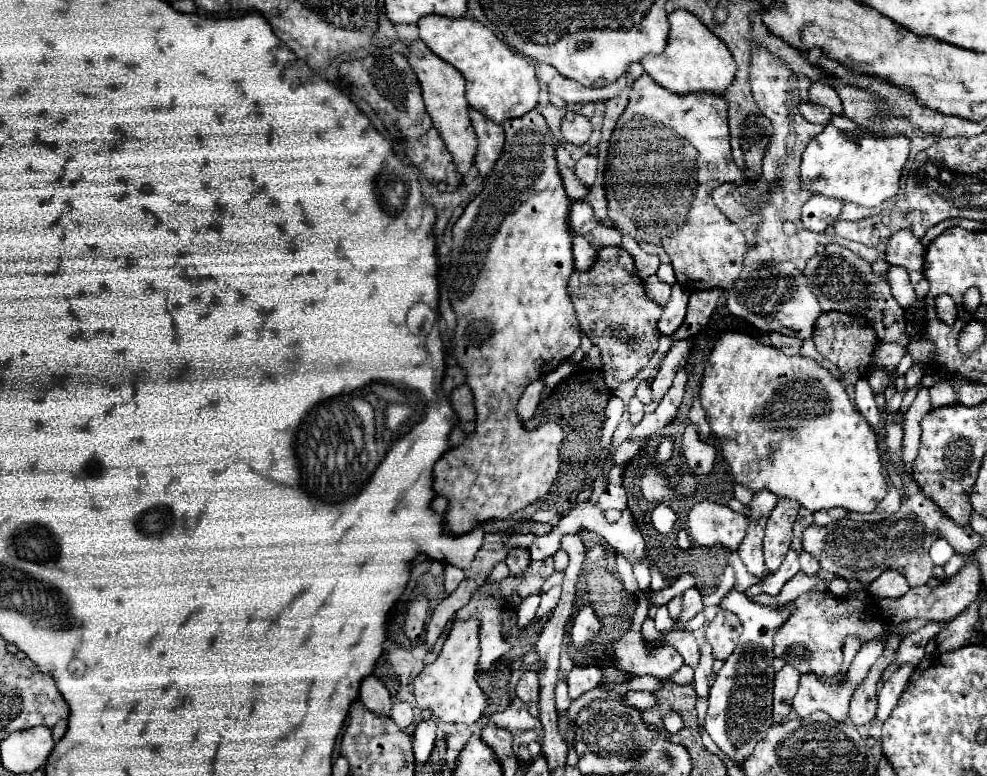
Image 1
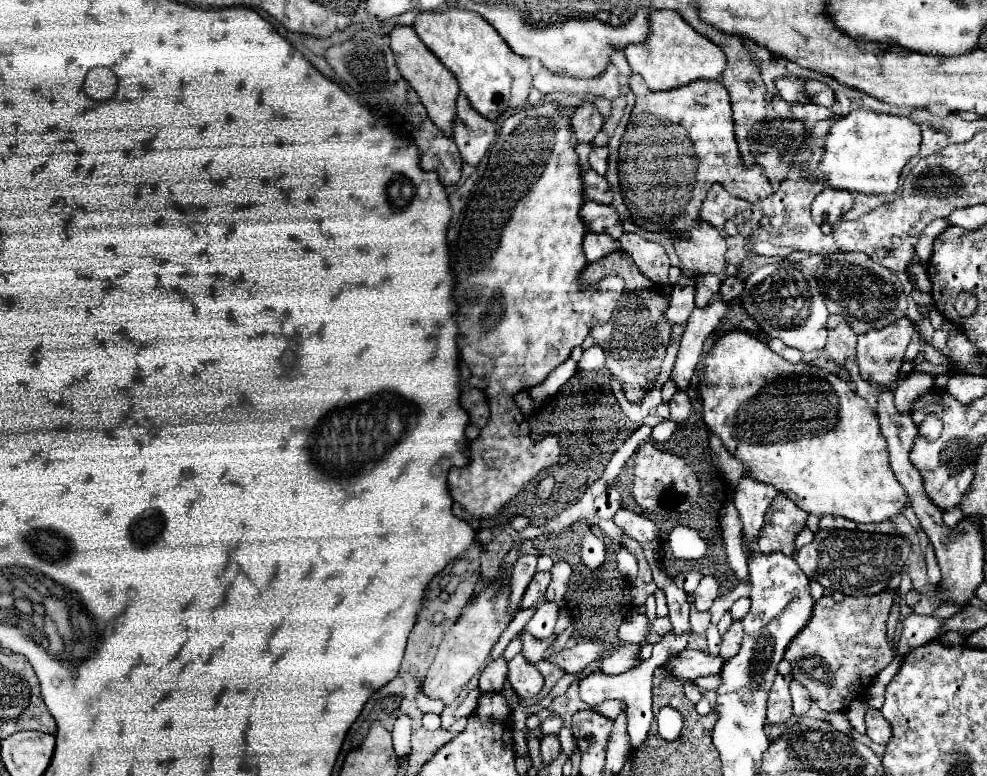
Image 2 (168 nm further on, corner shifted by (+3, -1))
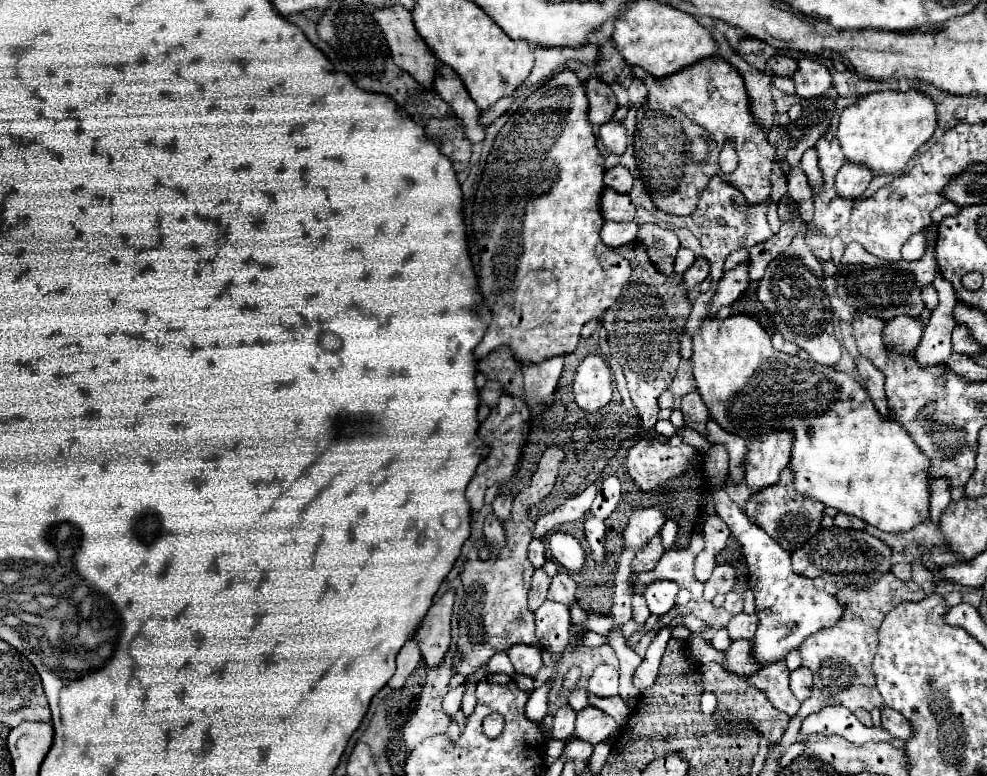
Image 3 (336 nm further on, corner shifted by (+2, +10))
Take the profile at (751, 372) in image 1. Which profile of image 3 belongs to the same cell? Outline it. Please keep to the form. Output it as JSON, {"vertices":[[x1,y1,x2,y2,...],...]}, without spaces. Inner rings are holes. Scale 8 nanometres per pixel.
{"vertices":[[733,315,733,317,727,317,727,319,715,319,715,317,709,319,709,317,705,317,703,323,699,325,699,329,693,335,691,363,693,363,693,377,695,377,695,383,697,383,697,391,701,393,705,405,709,407,711,417,725,431,729,431,733,435,739,435,739,437,757,437,757,435,767,435,769,431,785,429,785,431,791,431,795,435,793,455,791,455,789,467,793,469,795,489,799,493,809,495,809,497,817,499,817,501,825,503,827,507,835,507,841,513,859,517,865,523,869,523,869,525,873,525,873,527,877,527,877,529,881,529,885,533,905,533,905,531,911,531,915,525,929,521,929,495,931,495,929,493,929,481,931,481,931,477,929,477,929,459,913,443,913,439,907,435,907,431,901,429,901,425,897,425,897,421,893,421,891,417,881,417,877,413,877,409,873,407,873,401,869,399,867,391,855,379,851,379,847,373,839,373,839,371,835,371,831,367,817,365,813,361,801,361,795,355,787,355,787,353,781,353,781,351,773,349,769,333,759,325,757,319,753,319,749,315]]}

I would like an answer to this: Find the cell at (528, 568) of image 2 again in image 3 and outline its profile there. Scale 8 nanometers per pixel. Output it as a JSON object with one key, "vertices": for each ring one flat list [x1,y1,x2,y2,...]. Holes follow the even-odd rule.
{"vertices":[[533,539,533,541,531,541,531,545,529,545,529,561,533,563,535,569,539,569,539,567,545,565,547,555,545,555,545,545,543,545,543,541,539,541,539,539]]}

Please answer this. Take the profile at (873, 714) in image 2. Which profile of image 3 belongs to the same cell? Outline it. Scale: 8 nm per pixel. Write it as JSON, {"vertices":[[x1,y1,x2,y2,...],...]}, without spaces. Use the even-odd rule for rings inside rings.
{"vertices":[[885,707,881,711,881,721,883,721,883,729,889,731,893,737,901,741,909,741,909,737,913,737,913,727,909,727,909,721,899,711]]}

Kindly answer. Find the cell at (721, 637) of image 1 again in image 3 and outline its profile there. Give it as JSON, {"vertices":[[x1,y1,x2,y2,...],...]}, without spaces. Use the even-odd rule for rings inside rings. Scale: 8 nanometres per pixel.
{"vertices":[[739,613,735,615,729,625,727,625,727,631,729,631,729,637,733,641,737,639,751,639,753,633,757,629,757,617,755,615,747,615,747,613]]}

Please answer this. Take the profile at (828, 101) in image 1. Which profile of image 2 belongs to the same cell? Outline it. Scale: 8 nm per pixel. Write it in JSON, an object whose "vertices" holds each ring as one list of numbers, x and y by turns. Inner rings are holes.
{"vertices":[[806,80,806,94,812,100,812,104,832,108,834,106,834,92,830,90,828,84,818,82,818,80]]}

